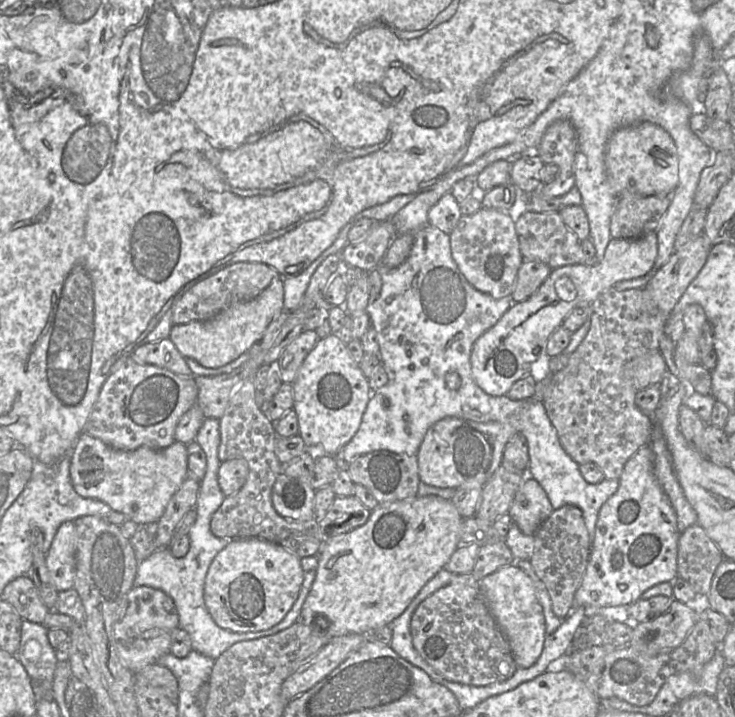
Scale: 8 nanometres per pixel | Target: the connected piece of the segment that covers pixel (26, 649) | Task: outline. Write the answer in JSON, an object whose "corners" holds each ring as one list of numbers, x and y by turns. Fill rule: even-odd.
{"corners":[[22,620,20,646,15,655,33,679,53,683,57,665,55,649,48,640,48,629,43,624]]}

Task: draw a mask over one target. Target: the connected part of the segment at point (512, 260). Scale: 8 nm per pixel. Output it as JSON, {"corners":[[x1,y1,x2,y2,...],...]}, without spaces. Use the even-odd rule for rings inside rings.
{"corners":[[481,206,471,215,462,215,449,234,451,254,459,270,474,288,496,299,510,297,523,262,515,221,514,212]]}

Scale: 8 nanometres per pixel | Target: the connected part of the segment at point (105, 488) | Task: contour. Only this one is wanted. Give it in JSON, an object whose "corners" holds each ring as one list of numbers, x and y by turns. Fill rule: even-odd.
{"corners":[[84,431,77,439,71,456,71,483,80,496,101,500,112,510,125,514,129,520,143,526,160,519,171,497,189,476,187,456,187,445,178,441,164,449,142,446,135,450,117,450]]}

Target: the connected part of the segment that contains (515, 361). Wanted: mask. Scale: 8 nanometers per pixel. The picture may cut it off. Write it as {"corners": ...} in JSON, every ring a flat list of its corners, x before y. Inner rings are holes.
{"corners":[[649,232,639,238,611,238,601,261,594,265,572,264,552,269,539,288,527,299,514,302,500,319,485,331,473,344,470,363,477,385,488,395,507,395,512,385,521,377,530,374,532,364,540,354,546,354,546,345,553,331,578,304,592,304,599,294,622,281,647,274,654,265,658,252,656,232]]}

